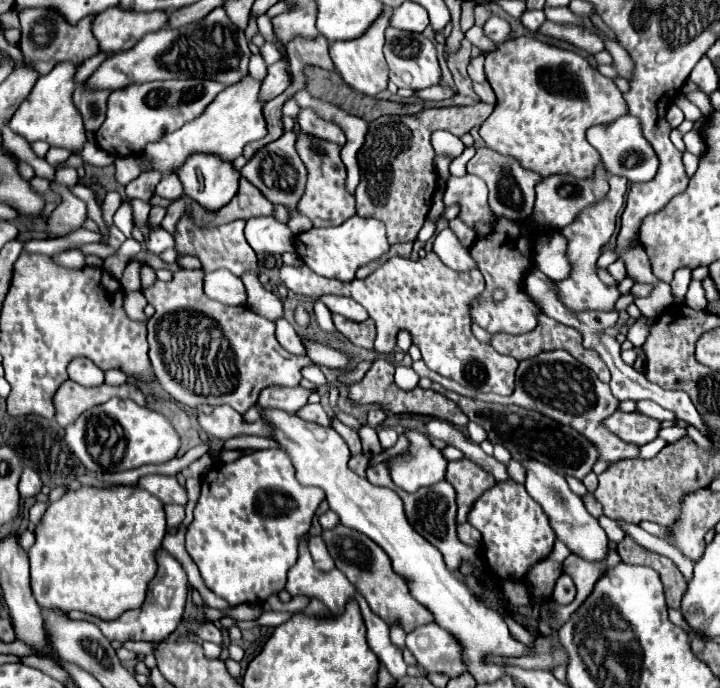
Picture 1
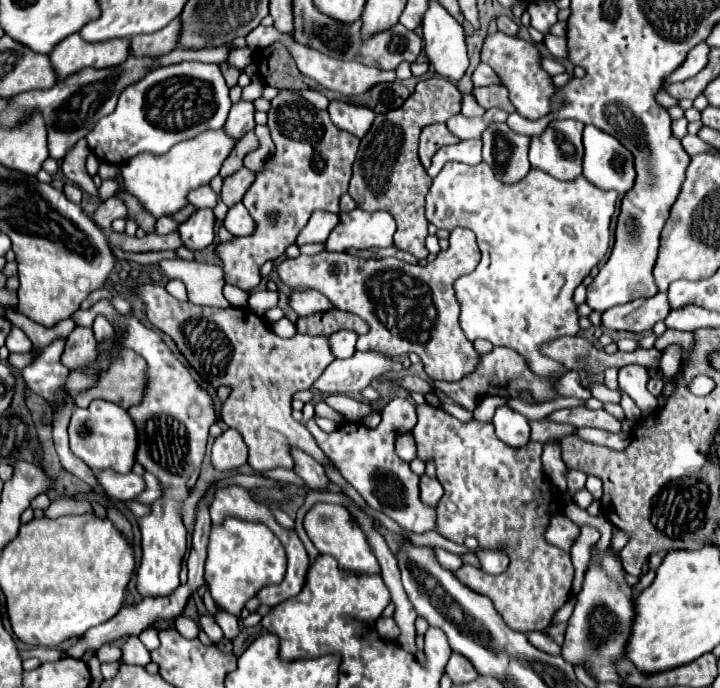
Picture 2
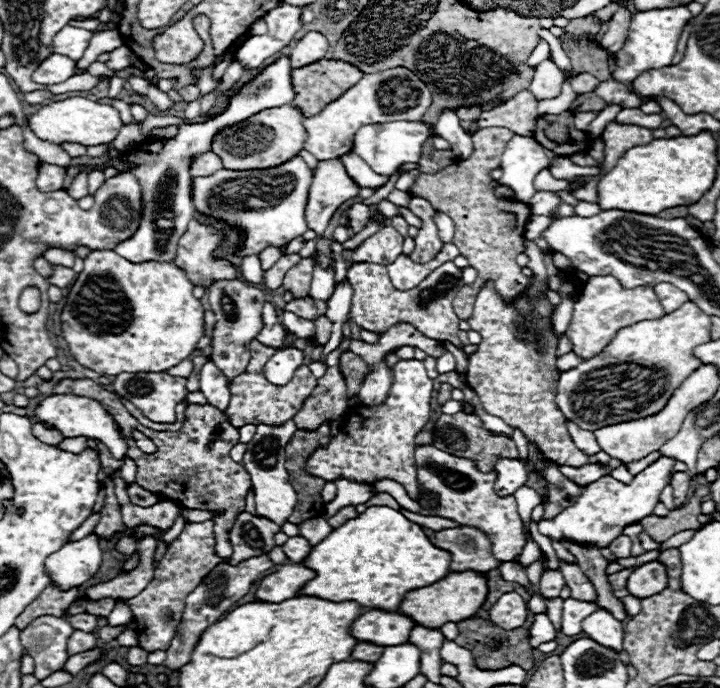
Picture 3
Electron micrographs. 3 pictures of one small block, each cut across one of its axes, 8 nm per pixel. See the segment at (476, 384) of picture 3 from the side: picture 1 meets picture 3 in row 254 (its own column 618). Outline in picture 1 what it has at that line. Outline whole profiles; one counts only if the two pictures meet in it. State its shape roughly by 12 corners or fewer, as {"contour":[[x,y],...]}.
{"contour":[[606,516],[600,518],[600,526],[606,536],[616,544],[624,540],[618,524]]}

